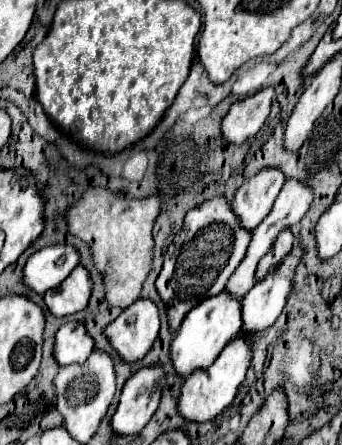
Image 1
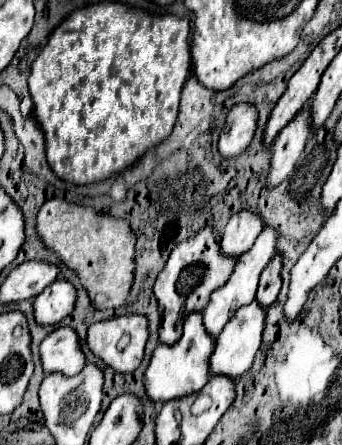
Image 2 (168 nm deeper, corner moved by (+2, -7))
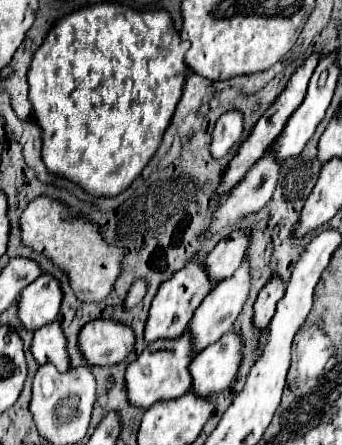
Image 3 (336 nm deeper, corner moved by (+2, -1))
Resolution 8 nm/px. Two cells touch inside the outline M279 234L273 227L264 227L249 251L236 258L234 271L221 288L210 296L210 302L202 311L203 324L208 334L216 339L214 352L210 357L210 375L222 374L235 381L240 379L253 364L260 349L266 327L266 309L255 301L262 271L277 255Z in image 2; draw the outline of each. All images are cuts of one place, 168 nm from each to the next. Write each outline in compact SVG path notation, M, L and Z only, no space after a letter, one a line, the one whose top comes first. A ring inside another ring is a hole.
M264 227L262 233L254 241L252 248L236 258L234 271L231 272L226 284L223 284L221 288L215 290L212 296L210 296L210 302L208 302L206 308L202 311L202 316L204 327L214 339L222 332L222 329L230 321L234 313L250 304L250 302L255 301L262 271L268 266L271 258L278 254L276 251L278 239L279 234L278 231L275 231L275 228Z
M252 301L234 313L215 338L214 352L211 352L210 357L210 375L222 374L235 381L240 379L252 367L255 354L262 343L266 321L266 309L260 306L258 301Z

